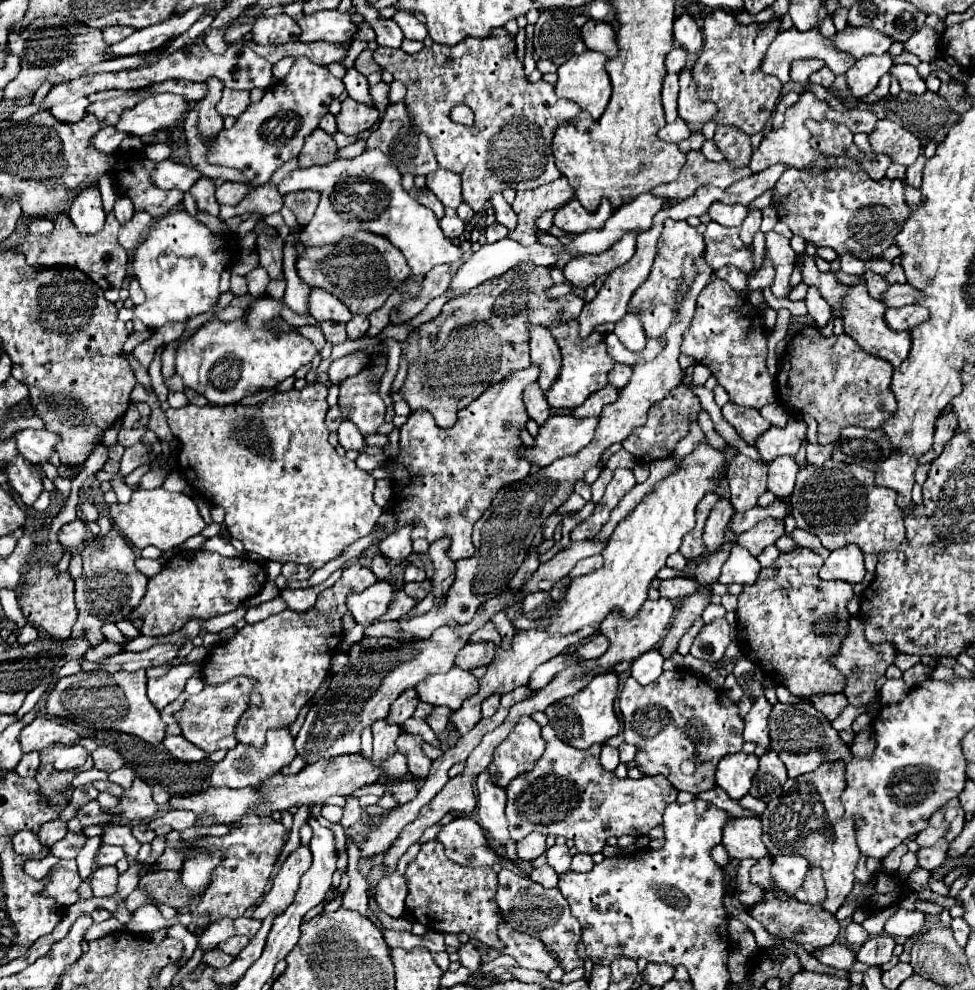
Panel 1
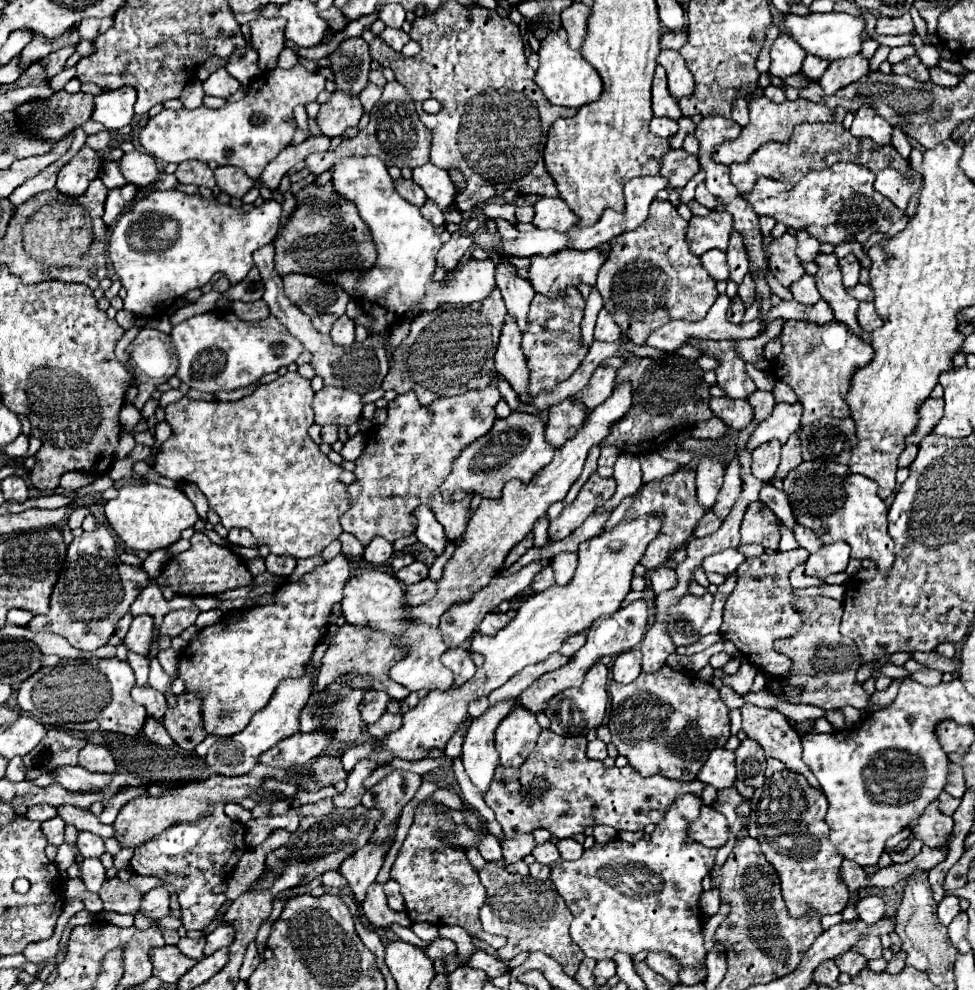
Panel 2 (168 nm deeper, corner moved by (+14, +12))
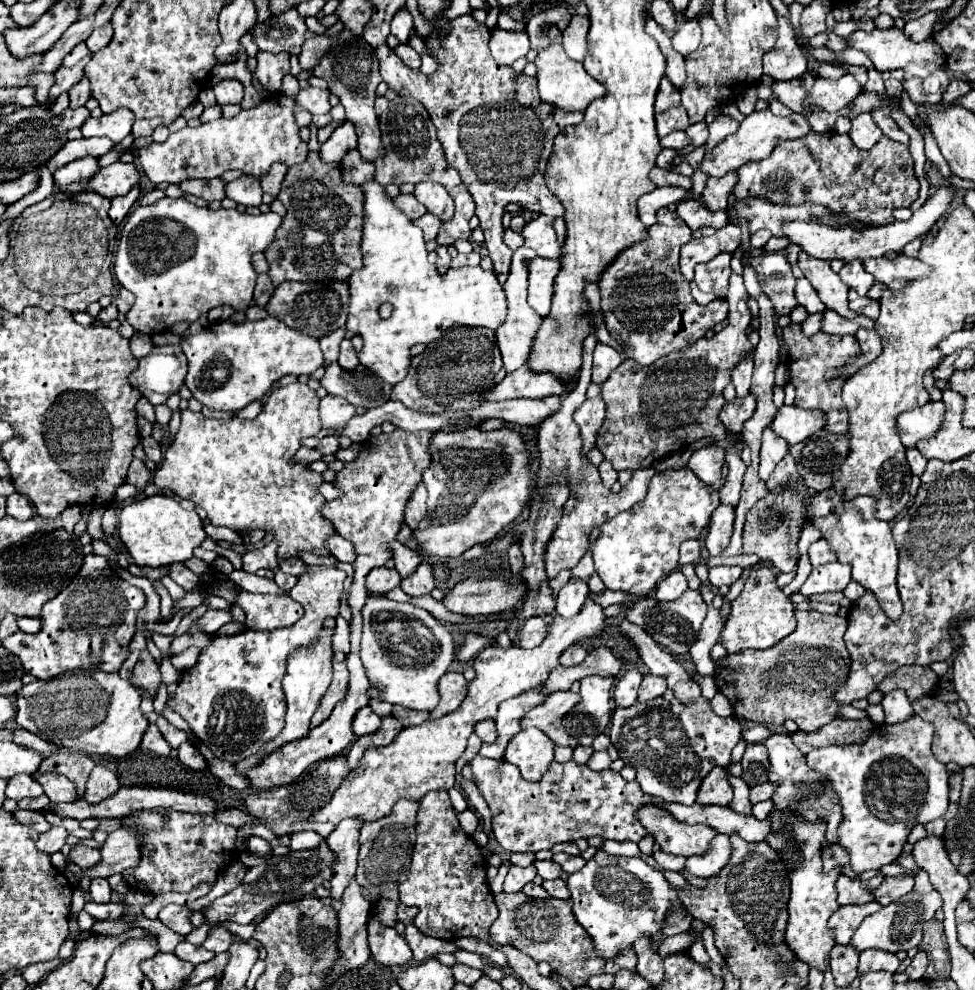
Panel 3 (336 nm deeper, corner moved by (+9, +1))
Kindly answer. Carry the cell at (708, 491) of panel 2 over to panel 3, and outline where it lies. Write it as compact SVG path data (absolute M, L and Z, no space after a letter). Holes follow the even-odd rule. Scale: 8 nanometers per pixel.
M703 447L691 455L689 469L705 483L709 483L715 491L721 489L721 467L725 463L725 449L721 447Z

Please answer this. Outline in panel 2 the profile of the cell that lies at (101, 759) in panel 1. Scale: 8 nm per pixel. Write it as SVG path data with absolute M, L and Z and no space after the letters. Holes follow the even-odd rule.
M86 744L80 754L80 766L84 766L90 772L112 772L116 768L116 762L110 754L110 750L106 750L104 746L96 746L96 744Z

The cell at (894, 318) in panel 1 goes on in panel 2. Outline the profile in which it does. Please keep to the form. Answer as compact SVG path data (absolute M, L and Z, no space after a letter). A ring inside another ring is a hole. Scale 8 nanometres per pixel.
M860 302L858 322L860 322L860 326L862 326L862 330L864 330L866 334L868 334L868 332L874 332L876 328L880 328L880 324L884 324L884 320L880 320L880 316L876 314L872 302Z

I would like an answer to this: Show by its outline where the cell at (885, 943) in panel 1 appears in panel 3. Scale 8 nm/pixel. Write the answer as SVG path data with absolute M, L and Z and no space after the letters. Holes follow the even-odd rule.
M861 951L859 957L859 973L869 971L891 971L895 973L899 967L899 959L887 951Z

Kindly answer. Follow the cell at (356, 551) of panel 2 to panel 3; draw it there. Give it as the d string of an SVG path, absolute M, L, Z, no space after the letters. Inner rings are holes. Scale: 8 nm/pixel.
M331 535L331 537L325 541L325 547L329 549L329 553L331 553L337 561L353 563L353 559L355 559L353 545L351 545L349 541L345 541L341 535Z

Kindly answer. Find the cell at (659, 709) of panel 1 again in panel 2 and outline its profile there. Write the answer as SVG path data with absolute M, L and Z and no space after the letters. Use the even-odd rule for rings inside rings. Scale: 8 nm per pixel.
M664 664L656 672L642 672L634 682L630 684L614 684L608 686L610 700L612 700L612 712L608 728L612 732L612 744L618 748L622 756L628 758L630 766L638 770L642 776L654 776L662 774L672 780L694 780L698 770L704 766L704 760L708 760L710 750L720 748L730 738L730 718L728 718L728 706L718 696L718 690L710 682L702 682L694 676L694 672L678 672ZM648 724L664 724L664 730L660 730L656 736L646 738Z

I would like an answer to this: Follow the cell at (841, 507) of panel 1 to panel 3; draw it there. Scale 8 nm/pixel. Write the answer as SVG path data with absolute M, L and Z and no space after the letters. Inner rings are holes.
M827 489L821 493L811 491L807 499L807 511L809 521L813 527L817 527L823 533L823 539L831 545L831 549L837 553L841 563L853 565L853 581L863 585L867 591L875 595L881 609L889 615L889 619L897 621L903 613L903 605L897 591L897 547L891 537L891 525L885 521L879 521L875 513L875 501L859 495L851 501L845 501L835 489Z

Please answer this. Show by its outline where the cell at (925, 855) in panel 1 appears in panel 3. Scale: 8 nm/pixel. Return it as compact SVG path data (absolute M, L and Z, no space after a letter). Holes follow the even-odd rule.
M913 875L903 877L885 877L883 883L875 889L875 901L879 905L887 905L891 899L897 899L901 895L907 895L907 891L913 889Z

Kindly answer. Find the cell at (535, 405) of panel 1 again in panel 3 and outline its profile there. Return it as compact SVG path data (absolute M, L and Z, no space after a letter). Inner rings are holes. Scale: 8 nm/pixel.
M519 247L517 251L513 251L511 271L509 271L509 277L503 285L505 295L507 295L507 303L509 303L509 313L507 313L505 323L497 329L497 347L503 355L503 365L507 371L515 371L517 367L527 363L527 357L531 353L531 343L533 343L535 333L541 325L541 319L535 315L535 311L527 303L527 263L533 257L535 257L535 251L529 247Z

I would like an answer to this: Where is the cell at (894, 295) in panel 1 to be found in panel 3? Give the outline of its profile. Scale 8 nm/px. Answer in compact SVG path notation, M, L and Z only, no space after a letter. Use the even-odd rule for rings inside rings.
M849 291L849 309L855 311L855 313L861 313L861 315L873 315L873 309L875 307L875 301L871 301L869 297L861 297L857 295L857 291ZM871 307L871 311L869 311Z

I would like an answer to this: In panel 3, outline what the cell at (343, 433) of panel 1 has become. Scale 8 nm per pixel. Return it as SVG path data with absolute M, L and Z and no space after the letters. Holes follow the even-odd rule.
M325 437L325 439L319 441L319 445L317 445L315 449L317 449L321 455L331 455L331 453L335 453L335 451L339 449L339 443L337 443L335 437Z

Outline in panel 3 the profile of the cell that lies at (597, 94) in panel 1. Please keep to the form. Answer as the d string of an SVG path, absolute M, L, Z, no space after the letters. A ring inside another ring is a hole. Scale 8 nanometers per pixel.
M549 25L549 39L551 39L551 45L539 51L535 59L539 95L545 103L557 105L565 111L585 111L593 99L605 95L605 87L601 87L601 83L597 83L591 75L587 75L587 71L583 69L583 63L573 61L565 55L561 45L561 31L555 25Z

